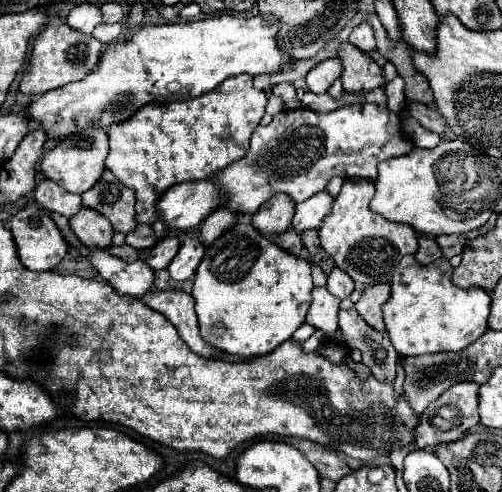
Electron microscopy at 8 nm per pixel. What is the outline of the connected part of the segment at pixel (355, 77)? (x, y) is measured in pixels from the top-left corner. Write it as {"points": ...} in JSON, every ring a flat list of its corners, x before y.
{"points":[[343,44,339,48,339,60,343,60,343,88,347,94,363,96,377,86,383,84,383,70,377,66,377,62,367,56,365,52,359,52,353,44]]}

